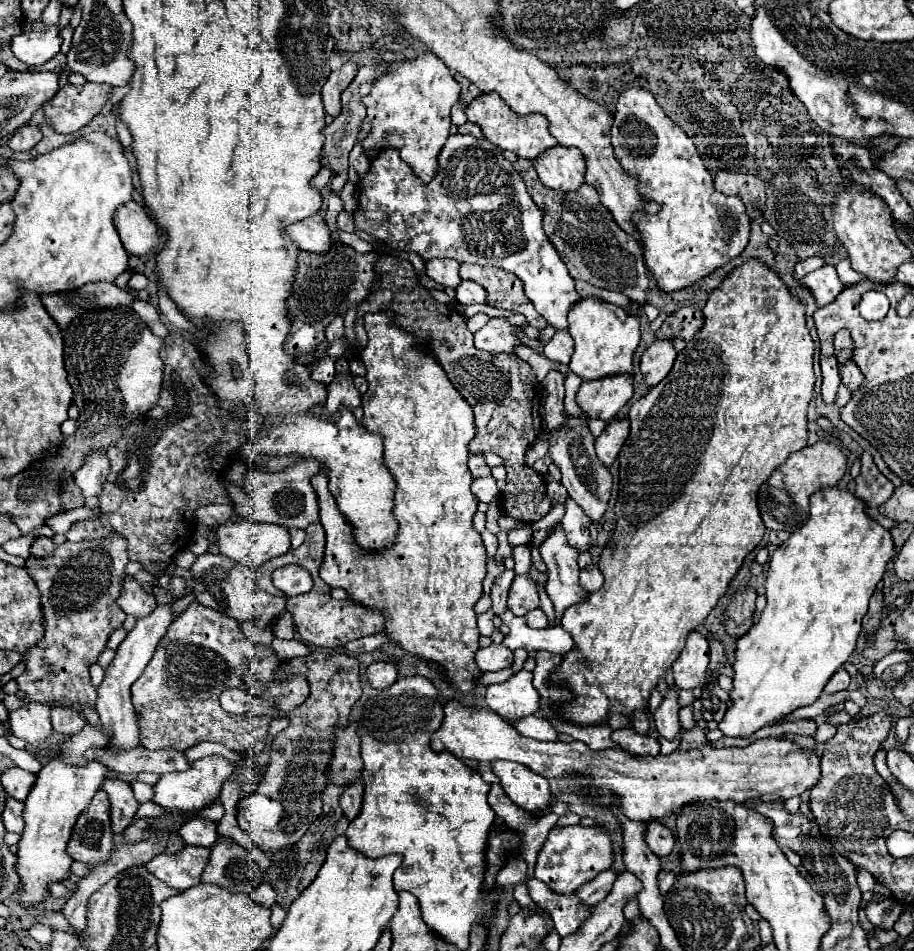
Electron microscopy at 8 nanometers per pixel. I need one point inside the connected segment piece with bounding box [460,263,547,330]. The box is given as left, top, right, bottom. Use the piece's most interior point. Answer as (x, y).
(505, 291)

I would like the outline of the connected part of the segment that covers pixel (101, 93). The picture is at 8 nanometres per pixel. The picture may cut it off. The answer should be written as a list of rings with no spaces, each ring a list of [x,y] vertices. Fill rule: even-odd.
[[[86,83],[84,87],[66,85],[42,105],[44,119],[56,133],[76,133],[102,111],[114,87],[106,83]]]

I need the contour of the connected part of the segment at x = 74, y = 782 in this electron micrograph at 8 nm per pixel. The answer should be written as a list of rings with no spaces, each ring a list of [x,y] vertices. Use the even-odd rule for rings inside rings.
[[[88,749],[84,755],[88,755],[86,765],[70,765],[64,761],[64,757],[50,759],[40,769],[30,795],[24,801],[26,827],[18,843],[16,871],[24,883],[24,895],[20,897],[20,903],[26,907],[36,907],[40,901],[44,901],[52,881],[62,881],[70,875],[70,863],[74,859],[66,853],[66,843],[72,825],[76,823],[76,817],[88,807],[88,801],[94,797],[94,793],[102,787],[108,773],[108,769],[96,759],[94,749]]]

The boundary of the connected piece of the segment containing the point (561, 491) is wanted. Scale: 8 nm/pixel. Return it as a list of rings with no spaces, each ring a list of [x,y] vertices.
[[[555,480],[548,481],[546,485],[546,494],[551,500],[553,506],[564,502],[566,497],[568,497],[566,488],[560,482]]]

